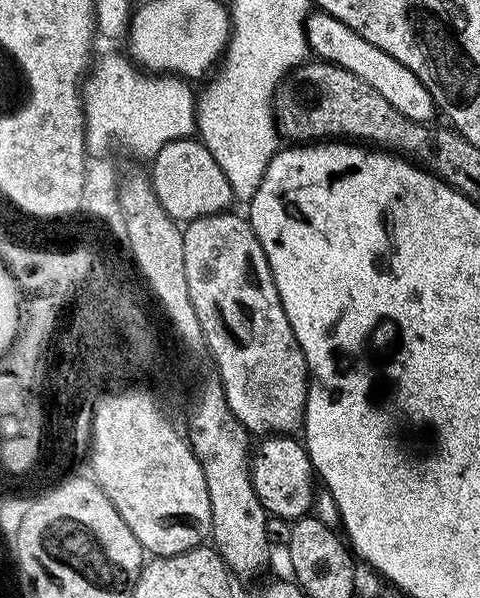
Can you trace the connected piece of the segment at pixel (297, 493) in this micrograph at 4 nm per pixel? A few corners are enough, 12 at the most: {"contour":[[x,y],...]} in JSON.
{"contour":[[270,434],[250,462],[263,508],[311,511],[315,477],[301,439]]}

